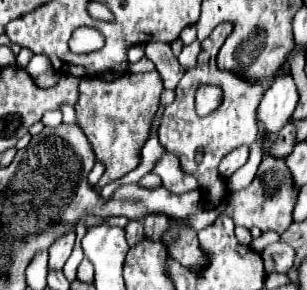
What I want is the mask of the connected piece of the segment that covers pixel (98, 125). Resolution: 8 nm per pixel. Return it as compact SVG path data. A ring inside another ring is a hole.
M157 71L125 75L115 81L103 81L99 77L83 77L79 81L79 99L75 103L77 125L89 139L97 161L105 167L99 179L101 187L125 177L141 163L141 147L149 139L161 91L163 81Z

